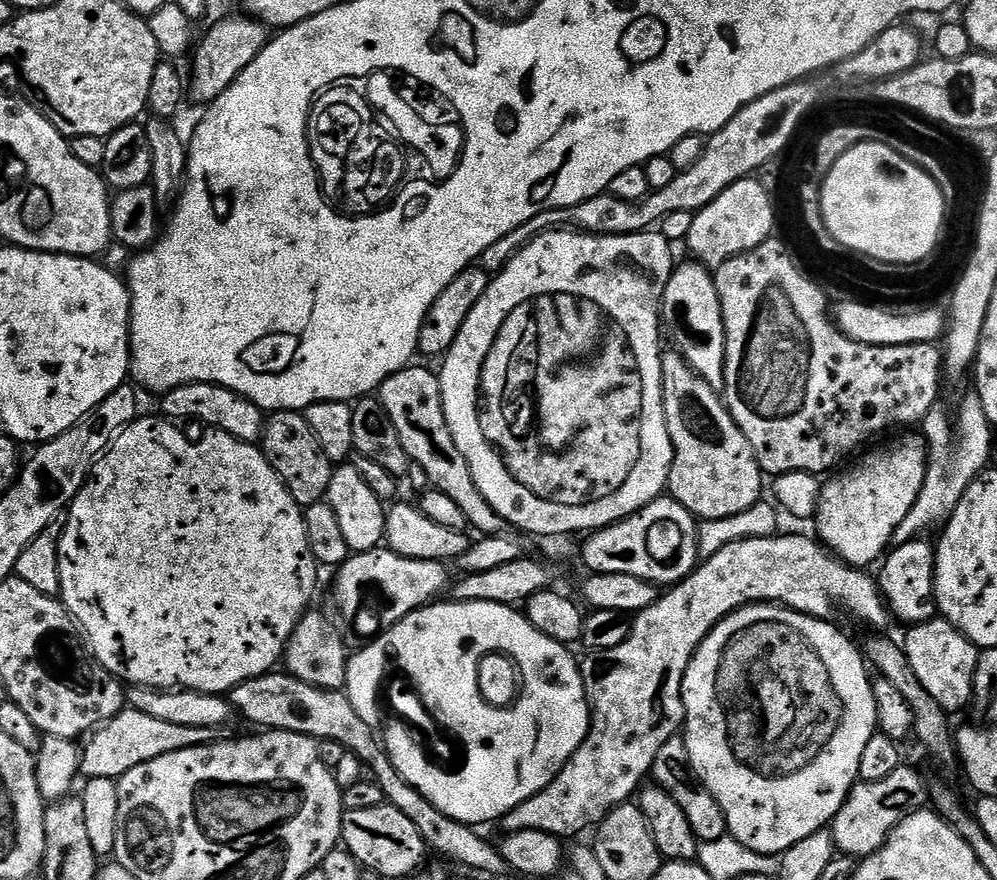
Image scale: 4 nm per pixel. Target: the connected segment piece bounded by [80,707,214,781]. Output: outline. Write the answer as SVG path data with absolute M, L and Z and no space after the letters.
M125 707L123 712L108 723L101 724L83 741L80 776L88 780L106 778L119 781L126 770L134 770L134 766L142 766L142 762L154 762L154 758L162 758L162 754L174 754L174 750L190 750L211 744L213 740L213 729L194 730L194 726L173 726L171 722L150 718L150 714L142 714L136 708Z

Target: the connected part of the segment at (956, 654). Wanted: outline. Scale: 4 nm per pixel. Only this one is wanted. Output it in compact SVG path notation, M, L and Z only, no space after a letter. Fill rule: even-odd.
M943 618L911 625L907 632L908 637L902 640L904 653L906 658L910 658L910 666L914 666L914 674L918 674L918 682L922 682L922 686L926 686L930 698L934 698L934 702L938 702L938 706L942 706L944 711L949 714L960 712L963 708L967 709L972 703L974 674L976 673L976 663L980 657L976 645L971 644L949 620Z

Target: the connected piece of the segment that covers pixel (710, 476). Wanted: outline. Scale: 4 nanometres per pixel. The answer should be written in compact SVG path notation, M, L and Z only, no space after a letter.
M675 350L665 351L662 357L662 394L666 426L674 446L674 462L668 475L667 487L672 499L701 521L730 518L761 503L760 487L763 486L765 477L760 471L760 463L756 460L750 442L746 442L746 434L742 434L728 413L728 405L724 403L721 393L700 379L696 371L684 361L684 357Z

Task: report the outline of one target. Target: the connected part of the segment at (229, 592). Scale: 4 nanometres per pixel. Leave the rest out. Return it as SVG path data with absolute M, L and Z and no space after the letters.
M146 416L136 419L113 440L112 447L96 461L83 488L72 499L68 521L63 521L60 534L59 599L82 629L97 662L117 680L141 688L189 688L195 692L228 694L242 682L273 671L279 660L281 663L288 639L300 617L309 611L308 603L316 592L318 565L306 538L304 513L256 444L247 444L219 430L205 431L205 436L195 444L176 429L179 427L173 421Z

